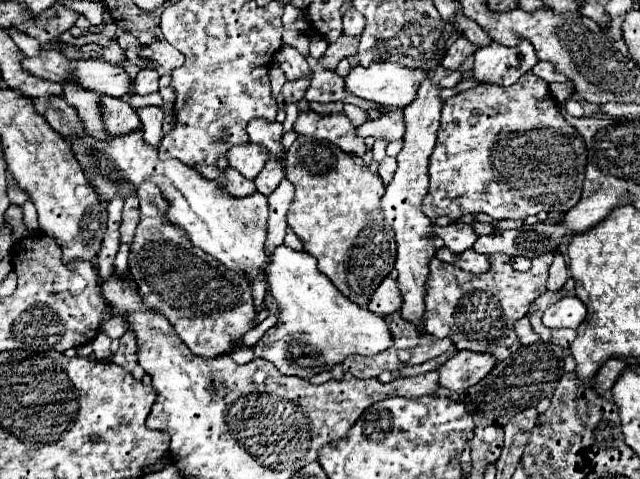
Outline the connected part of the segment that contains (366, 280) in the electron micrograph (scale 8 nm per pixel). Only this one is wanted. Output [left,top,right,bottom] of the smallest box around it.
[287,135,395,307]

